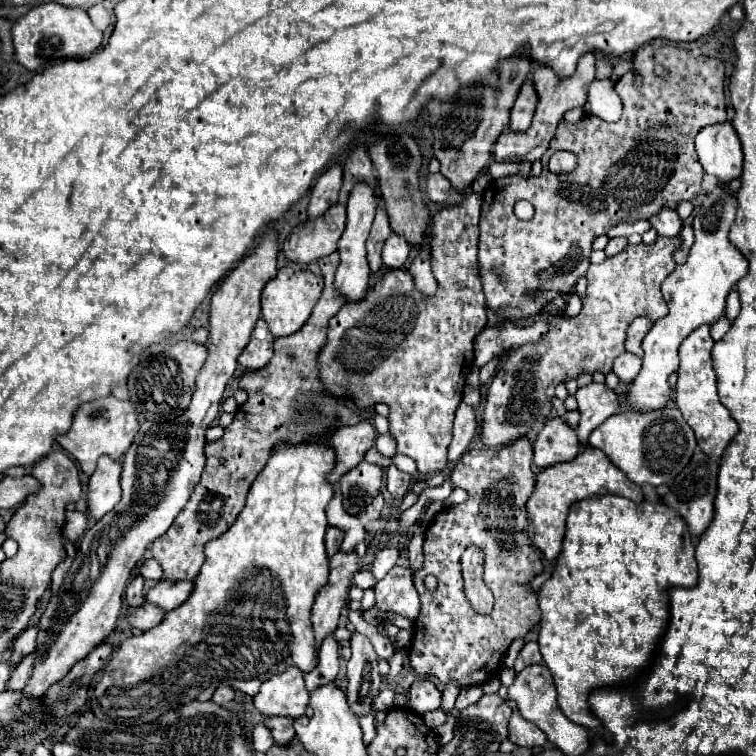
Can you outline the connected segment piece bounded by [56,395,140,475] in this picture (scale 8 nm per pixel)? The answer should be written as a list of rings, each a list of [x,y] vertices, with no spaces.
[[[108,395],[102,399],[94,399],[90,403],[82,403],[74,413],[70,431],[66,435],[58,435],[56,443],[64,451],[68,451],[72,455],[72,459],[78,461],[80,471],[84,475],[92,475],[100,455],[120,459],[128,451],[128,447],[132,445],[132,441],[136,437],[138,427],[140,427],[140,423],[138,423],[136,407],[130,401],[118,401],[116,397]]]

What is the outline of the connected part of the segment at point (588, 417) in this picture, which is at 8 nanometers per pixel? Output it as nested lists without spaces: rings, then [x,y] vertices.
[[[590,383],[578,389],[576,399],[578,399],[578,411],[580,411],[580,423],[578,423],[576,435],[580,445],[588,447],[590,433],[620,409],[620,401],[612,389],[598,383]]]

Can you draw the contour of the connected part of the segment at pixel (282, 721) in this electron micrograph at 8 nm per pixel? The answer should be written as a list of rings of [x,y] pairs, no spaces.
[[[268,717],[264,725],[270,729],[276,745],[288,745],[294,739],[294,719],[292,717]]]

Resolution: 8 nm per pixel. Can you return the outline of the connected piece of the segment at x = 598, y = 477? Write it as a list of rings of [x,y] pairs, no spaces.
[[[588,447],[568,463],[562,465],[558,463],[556,467],[548,467],[548,471],[540,471],[540,475],[536,477],[536,489],[528,499],[528,513],[530,513],[528,537],[546,555],[548,561],[556,563],[560,555],[570,507],[580,499],[590,499],[594,495],[620,495],[634,503],[640,503],[644,499],[642,487],[632,483],[616,465],[610,463],[610,459],[600,449],[594,447]]]

